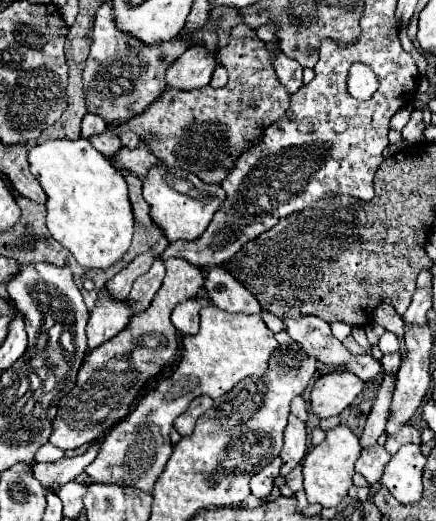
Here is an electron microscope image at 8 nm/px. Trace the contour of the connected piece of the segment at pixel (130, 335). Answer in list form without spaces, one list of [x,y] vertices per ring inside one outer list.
[[[183,258],[165,260],[165,280],[145,312],[135,314],[129,324],[99,348],[87,352],[81,364],[75,388],[61,400],[61,410],[53,420],[51,444],[69,450],[97,440],[103,432],[121,422],[133,408],[141,388],[157,376],[179,352],[177,330],[169,316],[179,302],[195,298],[203,288],[205,276],[201,268],[185,262]]]

